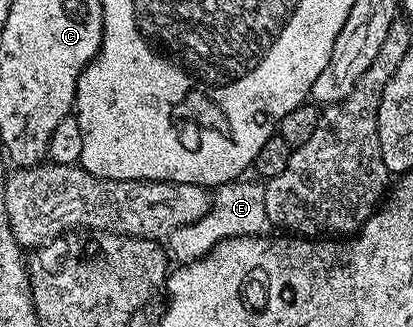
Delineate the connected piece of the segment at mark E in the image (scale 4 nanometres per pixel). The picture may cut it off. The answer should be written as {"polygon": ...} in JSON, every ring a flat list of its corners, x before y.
{"polygon":[[239,179,230,181,227,185,219,185,213,190,210,210,198,221,190,225,182,225,168,238,168,253,175,262,189,263,205,257,219,241,225,241,227,237,248,237,263,232,268,222,265,215,265,184,257,180,246,181]]}

